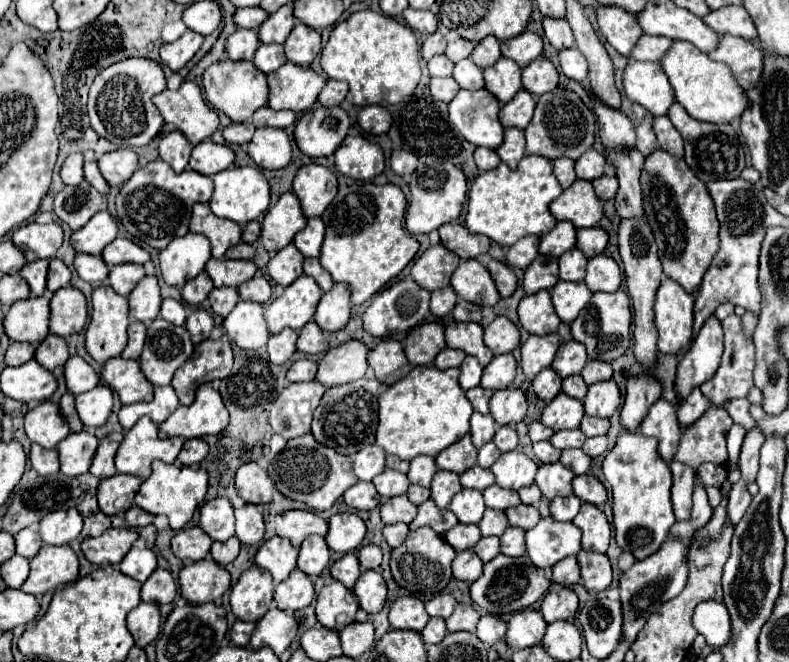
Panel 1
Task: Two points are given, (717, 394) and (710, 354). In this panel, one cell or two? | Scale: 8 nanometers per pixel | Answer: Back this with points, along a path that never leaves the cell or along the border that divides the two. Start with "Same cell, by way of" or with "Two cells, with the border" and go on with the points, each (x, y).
Two cells, with the border (700, 386), (703, 386), (705, 382), (712, 379), (717, 368), (720, 366), (721, 356), (724, 353), (724, 329), (721, 322)

